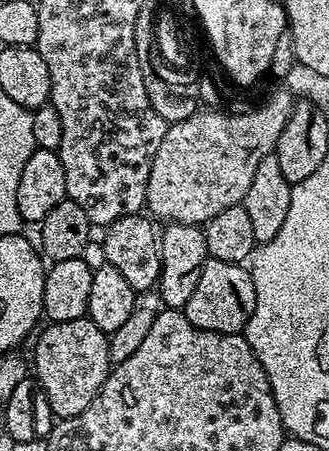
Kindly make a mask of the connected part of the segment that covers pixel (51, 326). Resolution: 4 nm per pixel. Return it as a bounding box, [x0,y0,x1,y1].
[31,315,111,418]

